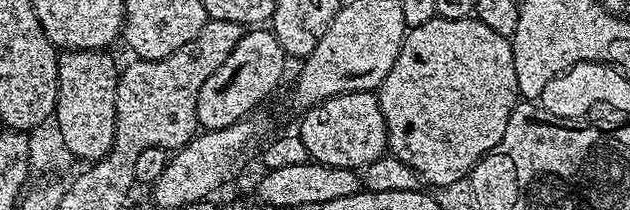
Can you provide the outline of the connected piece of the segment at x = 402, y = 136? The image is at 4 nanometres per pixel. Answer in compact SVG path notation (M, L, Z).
M435 18L407 31L400 54L388 70L382 87L377 89L378 105L386 123L389 155L400 158L418 175L419 181L446 188L469 177L473 167L504 138L508 118L520 102L516 86L514 45L509 39L477 18L444 20Z

